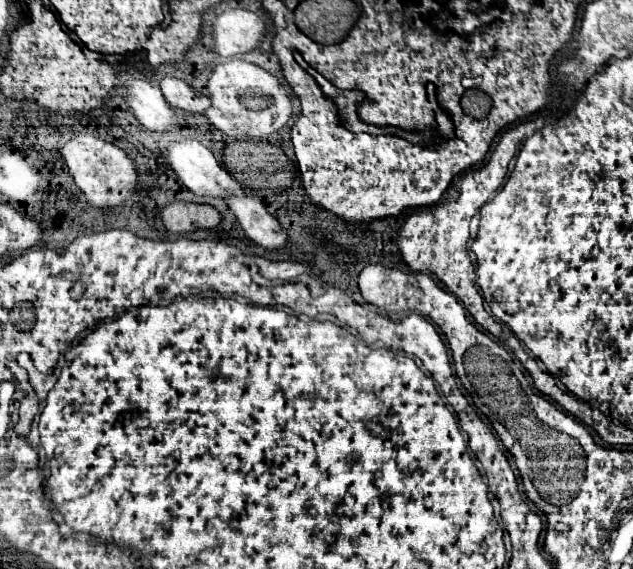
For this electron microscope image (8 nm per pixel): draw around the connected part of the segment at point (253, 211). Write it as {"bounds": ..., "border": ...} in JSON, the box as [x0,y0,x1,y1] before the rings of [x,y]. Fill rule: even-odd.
{"bounds":[227,195,289,251],"border":[[[251,195],[229,197],[227,205],[239,219],[247,237],[253,239],[257,245],[277,251],[289,243],[287,231],[279,225],[279,221],[271,213],[267,213],[261,199]]]}

